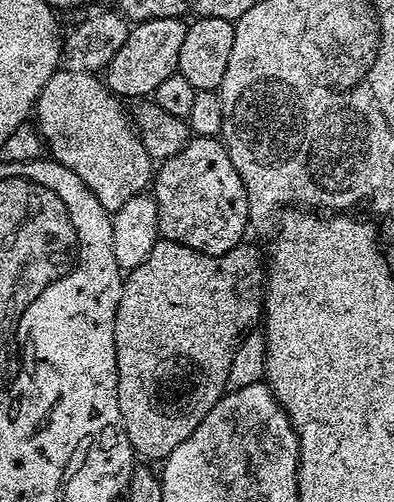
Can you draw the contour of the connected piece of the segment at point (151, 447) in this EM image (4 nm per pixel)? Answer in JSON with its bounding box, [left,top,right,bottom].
[115,238,267,461]

